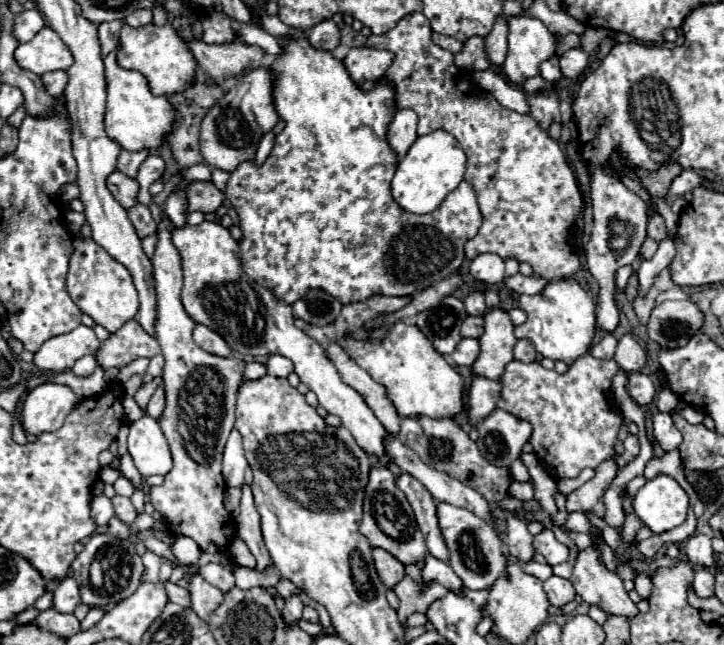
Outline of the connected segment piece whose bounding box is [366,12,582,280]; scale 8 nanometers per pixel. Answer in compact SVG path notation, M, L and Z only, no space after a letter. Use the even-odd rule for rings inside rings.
M422 12L404 16L386 34L372 34L366 40L366 46L394 52L394 62L384 76L398 94L396 108L410 108L418 114L418 136L446 130L460 142L464 154L468 156L464 180L474 186L476 200L482 212L482 226L478 234L464 244L466 262L474 260L478 254L494 252L504 260L516 258L518 262L528 262L534 268L534 274L546 280L560 280L578 272L580 258L572 250L570 228L574 226L582 210L582 196L574 172L566 164L560 144L550 138L548 130L544 130L530 114L506 110L504 106L498 106L498 102L494 102L494 98L486 94L486 90L480 90L472 82L472 74L460 70L454 64L454 54L432 42L432 30Z

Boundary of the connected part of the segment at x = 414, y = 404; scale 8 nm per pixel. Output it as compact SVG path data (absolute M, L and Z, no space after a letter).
M396 322L394 330L390 330L390 334L376 344L354 342L354 338L346 338L344 350L378 384L386 386L388 398L394 402L402 418L408 418L410 414L450 418L462 412L462 376L446 362L442 354L434 350L432 342L414 324Z

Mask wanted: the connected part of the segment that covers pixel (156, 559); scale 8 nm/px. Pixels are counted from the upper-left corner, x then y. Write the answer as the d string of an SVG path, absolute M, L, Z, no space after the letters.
M146 552L142 556L142 562L144 562L144 574L142 574L142 582L152 582L152 584L158 584L158 568L162 564L160 556L152 554L152 552Z

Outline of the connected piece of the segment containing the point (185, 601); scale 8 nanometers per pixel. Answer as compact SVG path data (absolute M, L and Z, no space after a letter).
M164 582L164 590L166 590L166 596L170 602L174 604L180 604L180 606L190 606L190 592L178 584L172 584L172 582Z

